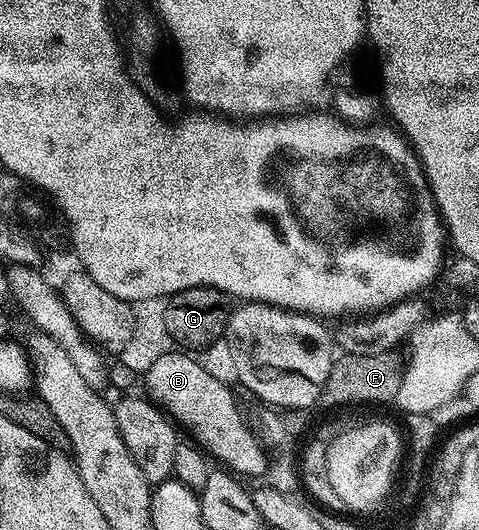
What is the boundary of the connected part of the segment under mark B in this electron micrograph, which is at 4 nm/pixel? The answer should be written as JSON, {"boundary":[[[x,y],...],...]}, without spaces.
{"boundary":[[[169,349],[162,357],[158,357],[144,374],[146,387],[150,390],[149,398],[173,416],[179,424],[182,422],[191,427],[199,439],[197,442],[206,448],[215,460],[218,458],[224,462],[221,464],[231,472],[240,477],[265,476],[268,452],[262,446],[255,428],[253,431],[246,424],[246,419],[238,408],[237,397],[230,392],[228,384],[221,383],[208,368],[201,367],[190,355],[193,354]]]}

